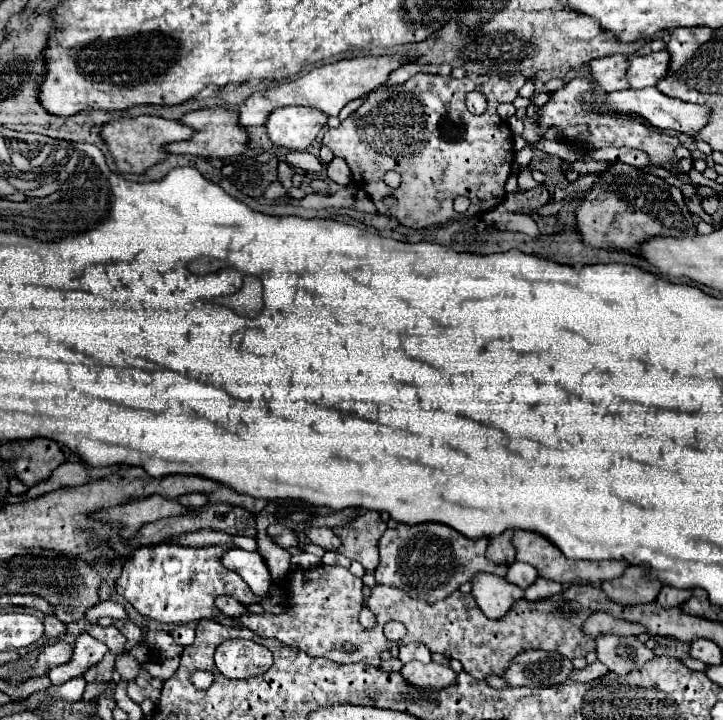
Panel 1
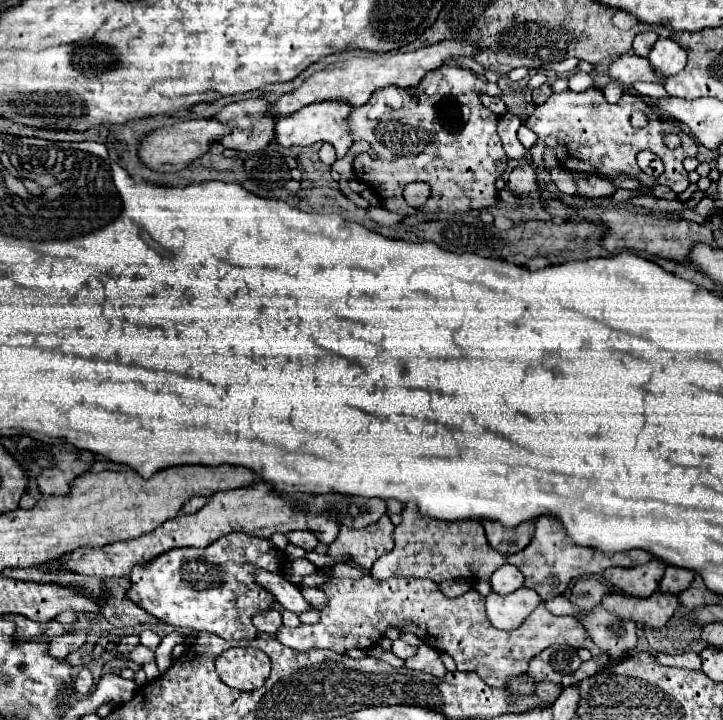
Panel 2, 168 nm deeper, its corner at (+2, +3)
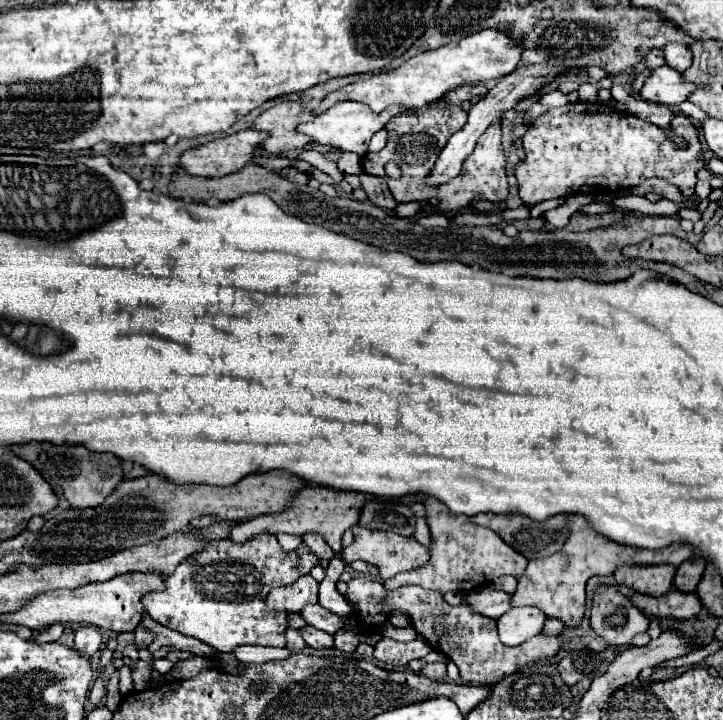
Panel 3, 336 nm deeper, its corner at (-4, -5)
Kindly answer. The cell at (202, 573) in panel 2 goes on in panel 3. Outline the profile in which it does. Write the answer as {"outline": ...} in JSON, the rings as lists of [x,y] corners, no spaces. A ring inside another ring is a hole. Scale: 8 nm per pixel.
{"outline":[[[262,534],[254,540],[248,540],[246,544],[230,544],[230,542],[216,542],[210,544],[200,554],[190,556],[186,562],[182,562],[172,576],[166,578],[166,588],[160,592],[148,592],[142,598],[144,610],[150,614],[152,620],[160,622],[166,628],[178,630],[190,638],[198,638],[212,646],[218,652],[232,652],[236,646],[242,644],[254,644],[254,646],[272,646],[272,648],[284,648],[284,630],[286,630],[286,612],[284,610],[266,610],[264,600],[272,588],[290,586],[300,576],[308,574],[312,566],[318,564],[318,558],[302,544],[294,552],[284,552],[272,534]]]}

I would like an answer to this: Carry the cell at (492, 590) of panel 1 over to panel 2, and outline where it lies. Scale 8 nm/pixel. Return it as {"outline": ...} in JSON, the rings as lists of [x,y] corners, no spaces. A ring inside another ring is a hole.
{"outline":[[[520,588],[506,596],[490,592],[486,596],[486,612],[498,630],[512,630],[518,628],[540,602],[540,596],[530,588]]]}

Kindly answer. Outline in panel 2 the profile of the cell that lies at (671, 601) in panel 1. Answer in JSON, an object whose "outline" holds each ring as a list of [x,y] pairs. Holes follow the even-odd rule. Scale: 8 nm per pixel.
{"outline":[[[668,566],[666,574],[664,574],[662,582],[660,582],[660,592],[680,594],[690,586],[692,580],[694,580],[692,570],[684,570],[684,568],[678,568],[678,566]]]}

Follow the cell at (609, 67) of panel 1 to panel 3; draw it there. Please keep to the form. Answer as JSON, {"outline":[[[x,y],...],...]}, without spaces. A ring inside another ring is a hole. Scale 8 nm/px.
{"outline":[[[660,66],[650,72],[646,78],[640,98],[656,104],[666,104],[666,106],[676,106],[688,98],[688,94],[694,90],[694,86],[678,72],[674,72],[670,66]]]}

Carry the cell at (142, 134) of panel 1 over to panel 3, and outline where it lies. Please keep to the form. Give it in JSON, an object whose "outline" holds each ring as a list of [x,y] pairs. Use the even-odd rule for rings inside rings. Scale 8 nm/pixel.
{"outline":[[[240,130],[226,138],[210,140],[202,146],[184,150],[178,156],[180,168],[194,176],[224,176],[240,170],[250,162],[258,144],[266,138],[266,132]]]}

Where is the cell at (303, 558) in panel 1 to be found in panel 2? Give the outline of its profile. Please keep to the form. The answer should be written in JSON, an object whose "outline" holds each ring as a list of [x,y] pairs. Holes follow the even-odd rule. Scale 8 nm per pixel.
{"outline":[[[298,558],[292,562],[292,582],[298,584],[304,576],[316,572],[316,566],[312,562],[308,562],[306,558]]]}

